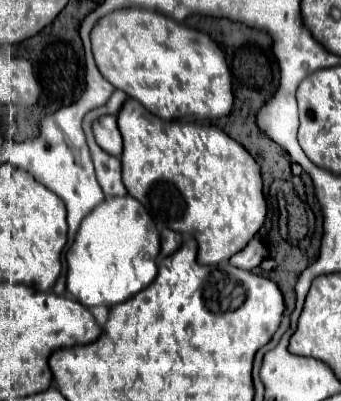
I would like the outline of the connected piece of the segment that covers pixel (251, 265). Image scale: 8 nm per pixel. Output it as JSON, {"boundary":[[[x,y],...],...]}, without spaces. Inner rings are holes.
{"boundary":[[[252,239],[240,253],[236,253],[236,255],[230,259],[230,263],[232,263],[232,265],[238,265],[240,269],[252,271],[252,269],[260,267],[260,263],[262,263],[264,259],[266,259],[266,247],[262,245],[260,239]]]}

